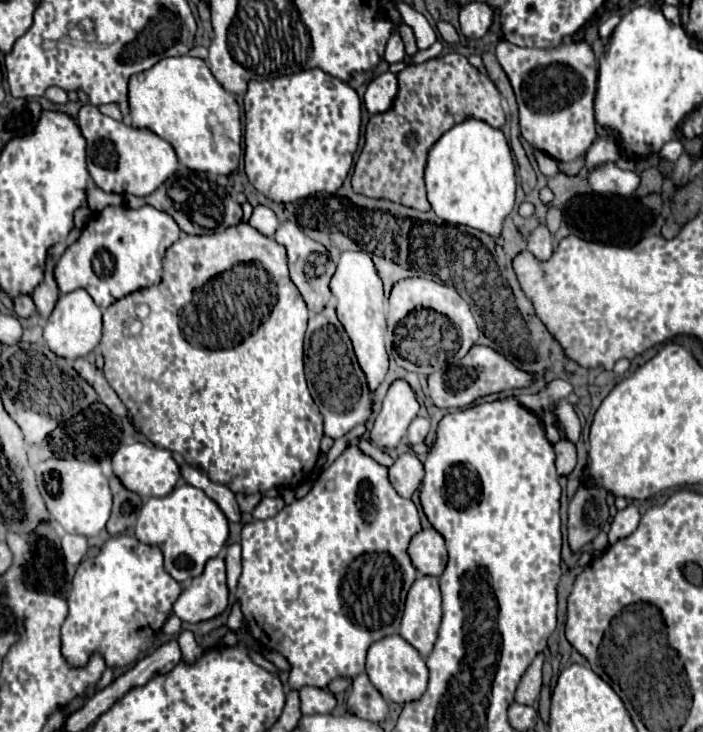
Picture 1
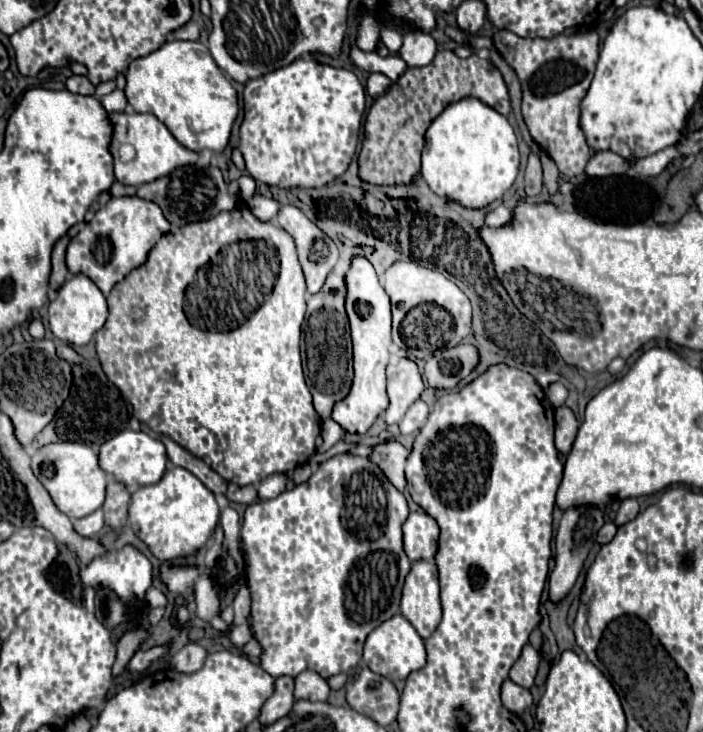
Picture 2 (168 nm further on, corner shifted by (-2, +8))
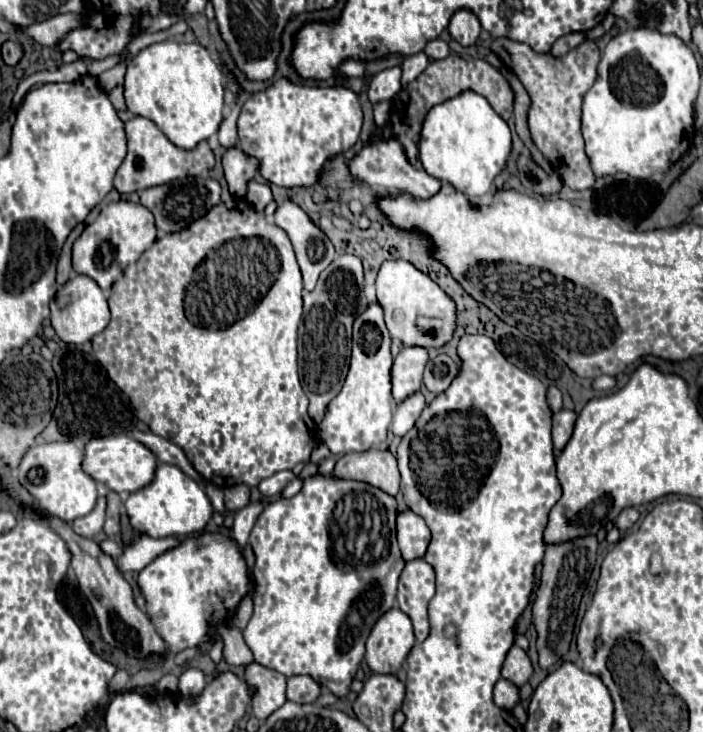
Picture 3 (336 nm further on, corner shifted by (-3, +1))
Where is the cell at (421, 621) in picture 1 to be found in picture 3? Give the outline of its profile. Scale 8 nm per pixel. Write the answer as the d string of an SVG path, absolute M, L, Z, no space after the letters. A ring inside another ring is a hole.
M413 559L405 563L399 577L397 603L403 613L413 621L415 641L421 643L429 635L427 603L435 595L435 571L425 559Z

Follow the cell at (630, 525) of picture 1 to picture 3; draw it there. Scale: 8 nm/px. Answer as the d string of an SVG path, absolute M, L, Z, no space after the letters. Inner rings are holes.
M623 509L621 515L617 517L617 527L619 527L619 531L631 529L631 527L637 523L637 519L639 519L639 511L637 511L637 509Z

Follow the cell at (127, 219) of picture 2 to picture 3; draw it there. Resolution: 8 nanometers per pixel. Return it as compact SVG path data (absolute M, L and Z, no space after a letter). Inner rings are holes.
M117 201L107 205L99 217L85 227L79 239L73 243L73 269L91 277L103 291L107 291L125 267L139 259L139 255L155 241L155 221L151 211L141 203Z

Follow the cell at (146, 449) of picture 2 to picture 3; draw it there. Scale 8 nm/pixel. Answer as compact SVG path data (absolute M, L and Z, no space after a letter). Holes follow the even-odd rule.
M107 435L107 437L95 437L85 445L85 455L81 463L83 471L95 479L97 483L109 487L115 493L121 491L139 491L139 487L145 487L151 483L157 467L155 455L143 447L143 443L131 439L129 435Z

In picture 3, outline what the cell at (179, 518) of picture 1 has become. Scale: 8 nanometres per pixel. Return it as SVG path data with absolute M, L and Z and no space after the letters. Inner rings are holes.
M169 463L157 465L153 481L143 489L131 493L129 499L125 501L125 509L131 519L131 525L139 533L145 533L155 539L169 537L169 535L185 537L185 535L201 533L213 515L211 501L207 499L203 487L195 483L189 475L185 475L177 465L169 465Z

